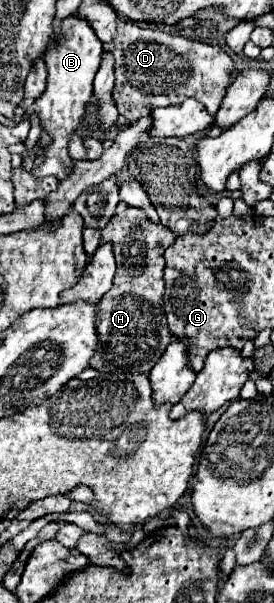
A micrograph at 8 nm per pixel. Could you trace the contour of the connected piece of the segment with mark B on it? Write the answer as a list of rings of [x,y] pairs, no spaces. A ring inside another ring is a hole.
[[[69,16],[69,18],[61,20],[59,32],[63,34],[61,40],[53,42],[43,58],[47,64],[47,70],[49,70],[47,90],[29,108],[31,112],[35,112],[39,116],[39,124],[51,136],[51,144],[43,146],[43,148],[35,146],[35,148],[27,150],[23,154],[21,166],[27,172],[33,172],[35,176],[55,176],[57,180],[63,180],[71,174],[71,170],[75,166],[75,160],[69,156],[69,140],[79,130],[81,120],[85,116],[85,108],[91,102],[93,78],[99,70],[99,58],[101,58],[103,50],[101,50],[99,38],[95,36],[95,32],[91,32],[91,26],[77,16]],[[37,152],[43,152],[43,162],[39,166],[35,166]]]

